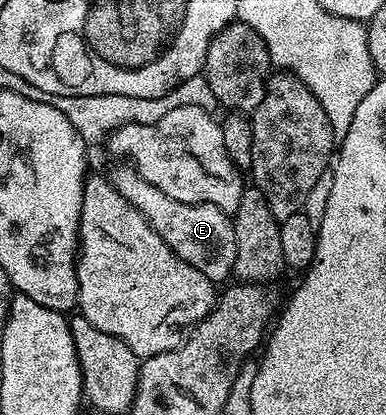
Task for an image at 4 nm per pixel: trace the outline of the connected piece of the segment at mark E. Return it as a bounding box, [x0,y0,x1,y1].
[109,164,235,282]

